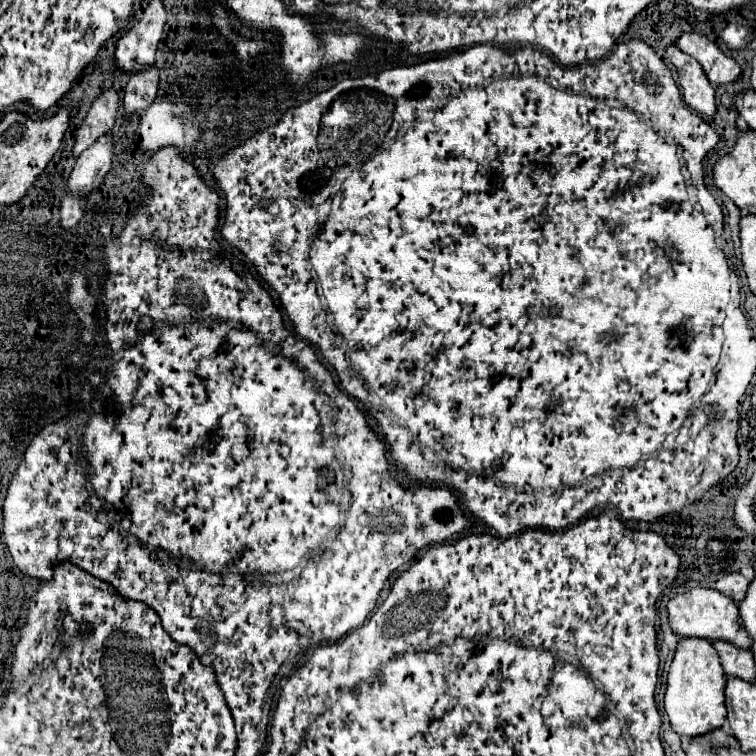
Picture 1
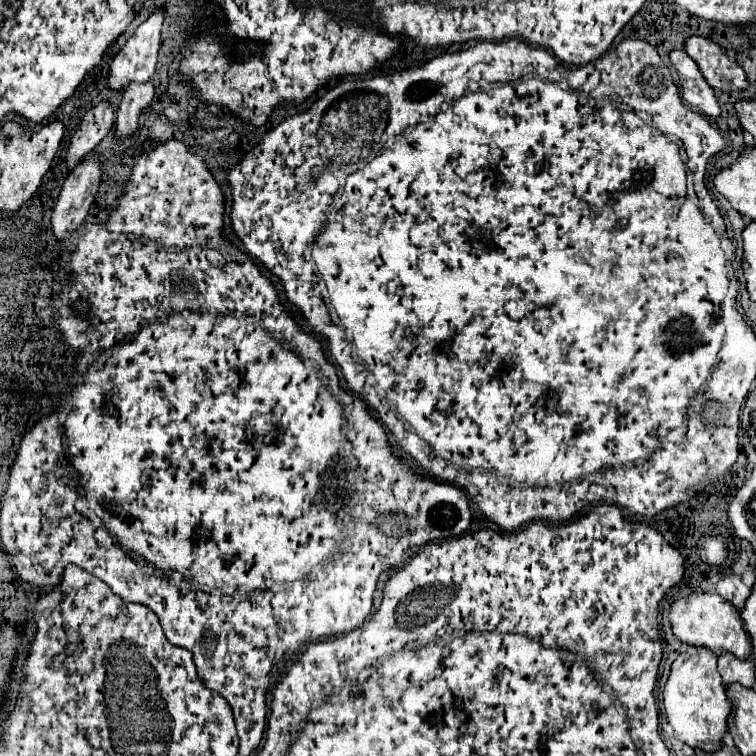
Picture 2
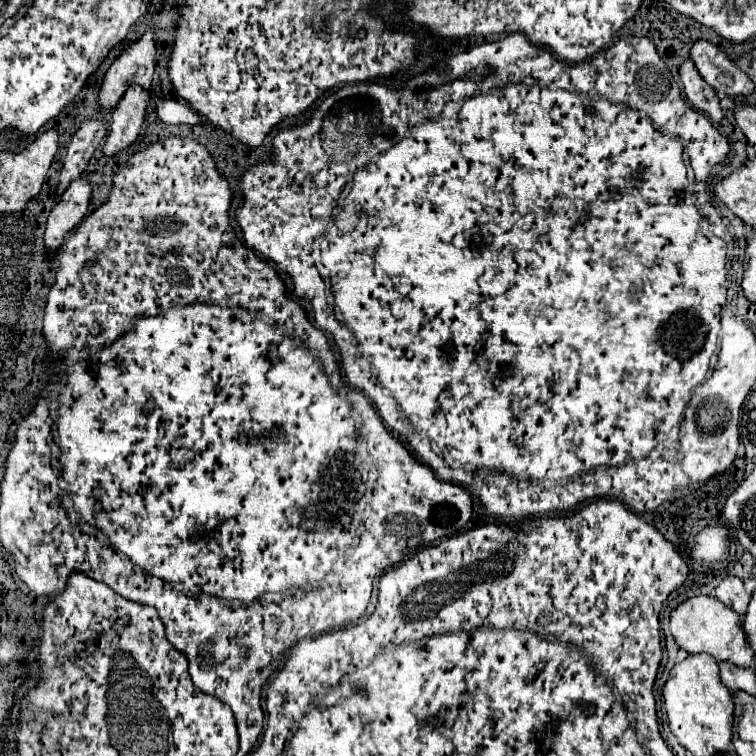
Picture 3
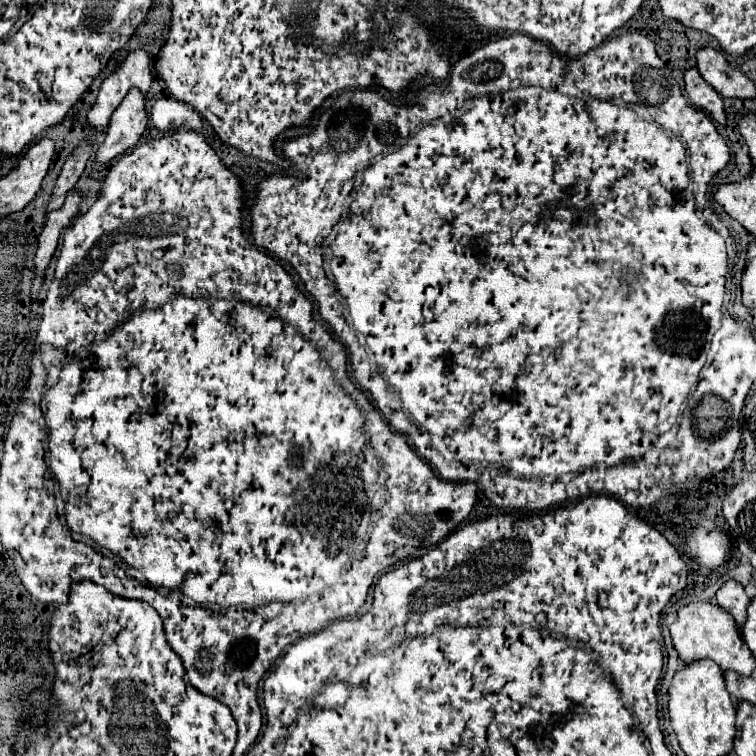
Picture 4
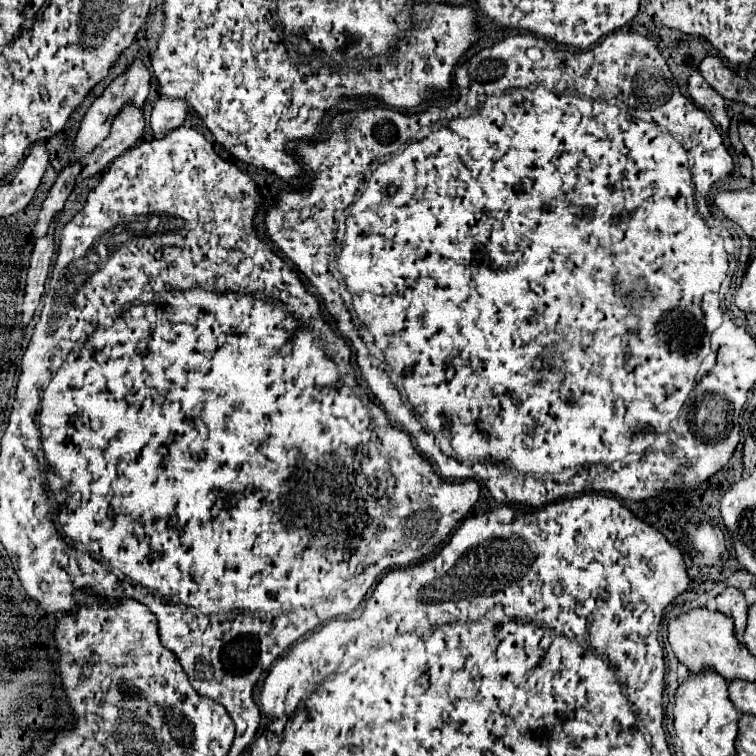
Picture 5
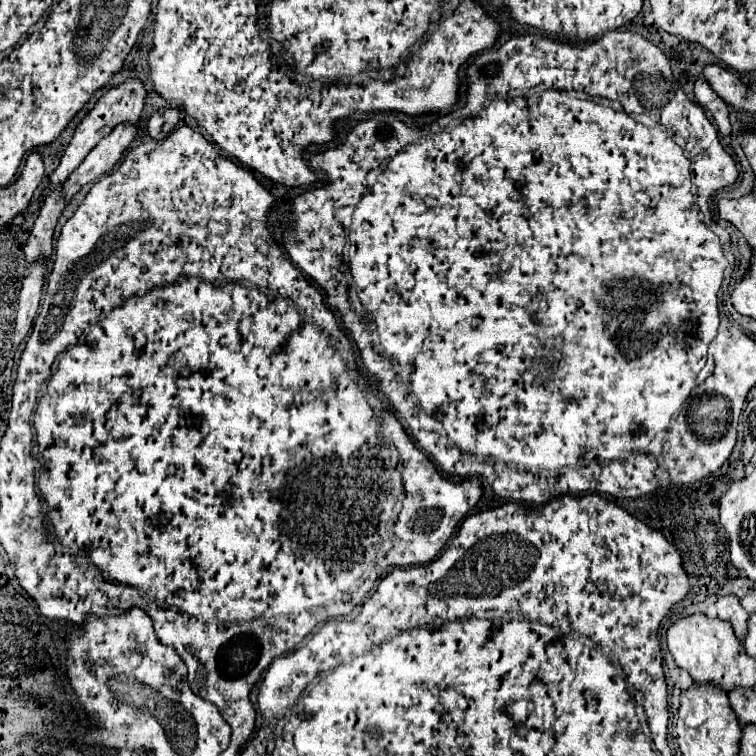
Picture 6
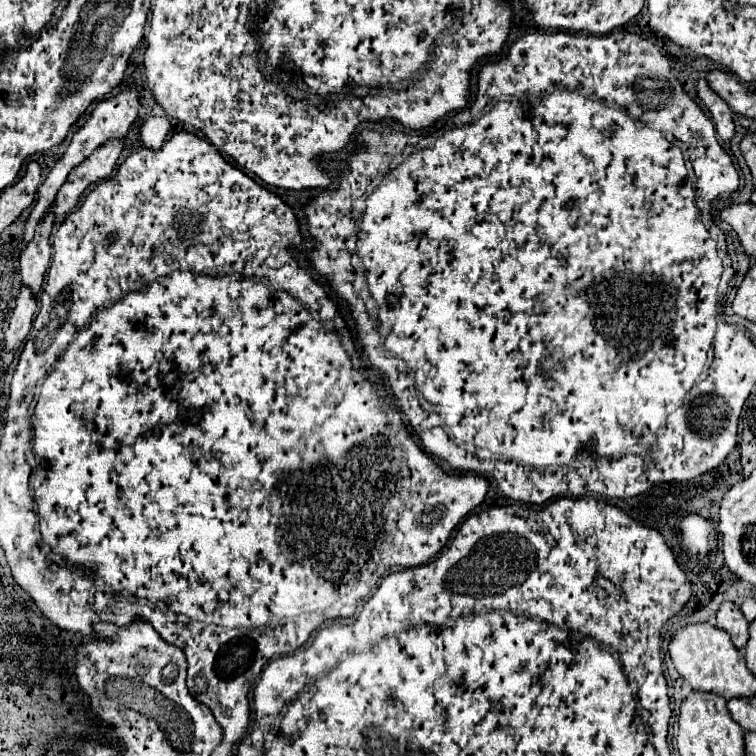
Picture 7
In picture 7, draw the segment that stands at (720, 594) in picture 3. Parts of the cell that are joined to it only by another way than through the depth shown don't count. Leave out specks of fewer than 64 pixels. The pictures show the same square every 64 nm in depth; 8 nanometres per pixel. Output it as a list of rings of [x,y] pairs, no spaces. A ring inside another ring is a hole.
[[[722,602],[716,614],[716,626],[730,632],[736,648],[742,648],[748,640],[748,622],[742,610],[734,602]]]

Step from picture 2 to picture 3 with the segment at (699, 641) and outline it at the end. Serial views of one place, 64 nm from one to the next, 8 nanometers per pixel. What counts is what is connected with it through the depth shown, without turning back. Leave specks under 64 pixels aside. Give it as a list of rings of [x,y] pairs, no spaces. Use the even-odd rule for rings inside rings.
[[[694,596],[676,606],[670,614],[670,632],[678,646],[688,652],[706,652],[712,654],[718,662],[728,660],[738,666],[752,666],[754,652],[748,646],[740,616],[712,596]]]

